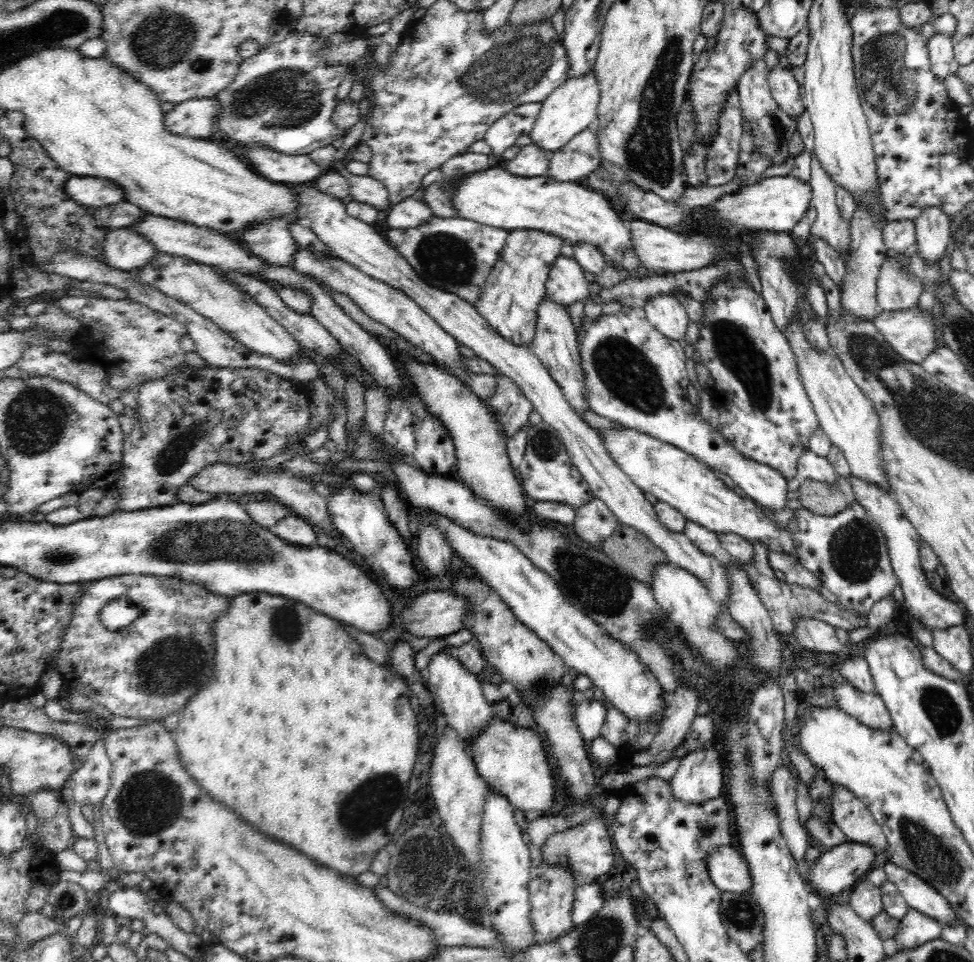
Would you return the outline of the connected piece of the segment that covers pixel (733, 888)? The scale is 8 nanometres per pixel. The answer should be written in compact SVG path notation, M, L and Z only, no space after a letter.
M732 847L714 850L708 860L710 878L718 890L746 894L752 891L752 873L746 859Z

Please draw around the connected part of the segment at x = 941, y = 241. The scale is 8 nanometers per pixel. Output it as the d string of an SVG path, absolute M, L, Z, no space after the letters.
M926 208L915 222L915 248L926 264L934 266L947 254L950 244L950 222L937 208Z

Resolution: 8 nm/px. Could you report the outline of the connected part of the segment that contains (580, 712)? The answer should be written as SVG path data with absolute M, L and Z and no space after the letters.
M584 700L579 705L574 706L573 719L586 748L594 737L600 735L605 716L606 711L600 701Z

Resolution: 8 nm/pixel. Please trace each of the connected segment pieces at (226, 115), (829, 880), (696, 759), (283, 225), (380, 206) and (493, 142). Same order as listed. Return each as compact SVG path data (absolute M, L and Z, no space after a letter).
M306 31L290 32L282 42L261 48L256 54L245 58L239 66L234 80L214 95L218 116L215 116L214 130L239 143L268 145L282 154L292 156L309 155L313 150L343 140L346 129L338 127L332 118L338 102L338 86L344 78L347 65L342 62L330 63L322 57L327 40Z
M854 841L823 851L810 870L812 887L828 896L852 889L856 880L874 868L876 855L872 845Z
M714 746L688 753L671 778L674 797L684 802L704 802L724 790L725 758Z
M282 213L254 221L239 235L249 251L268 263L290 265L291 254L298 247L289 231L290 217Z
M344 168L338 173L344 175L350 183L351 200L373 206L379 212L388 212L391 209L390 191L386 189L384 183L369 174L365 176L352 175Z
M529 103L520 106L516 111L500 118L498 123L492 124L486 130L484 140L490 149L494 150L492 155L500 155L511 144L514 144L520 136L529 134L538 119L542 103Z

